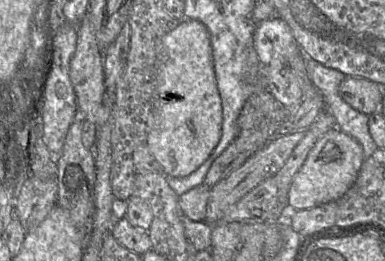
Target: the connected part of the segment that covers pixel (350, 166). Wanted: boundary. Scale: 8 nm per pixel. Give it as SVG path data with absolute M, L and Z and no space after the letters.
M338 127L324 134L309 151L288 191L290 211L312 209L340 199L354 184L364 162L360 143Z

